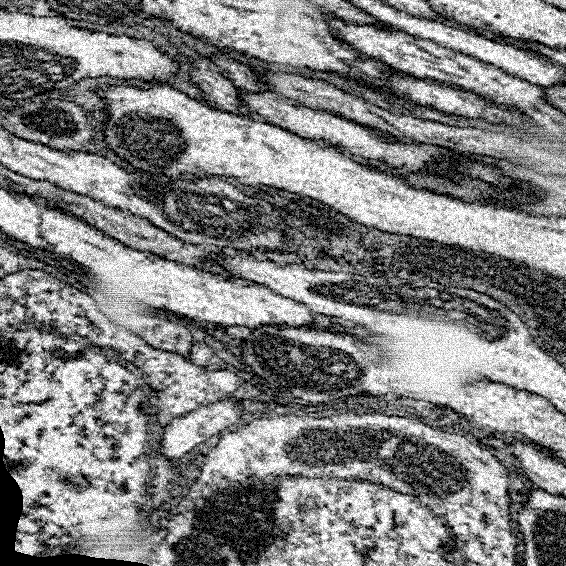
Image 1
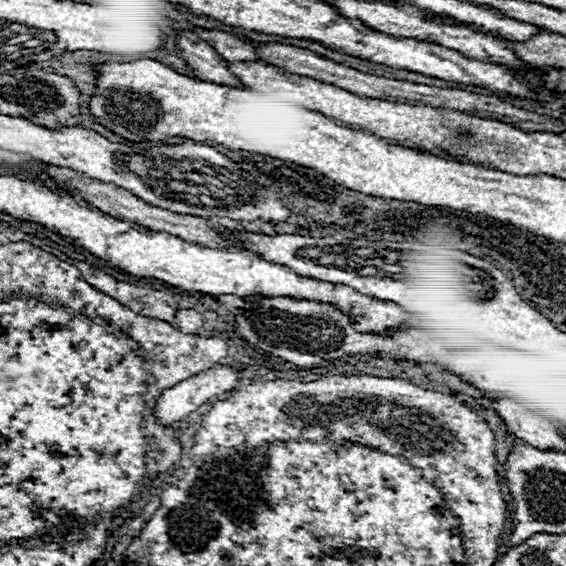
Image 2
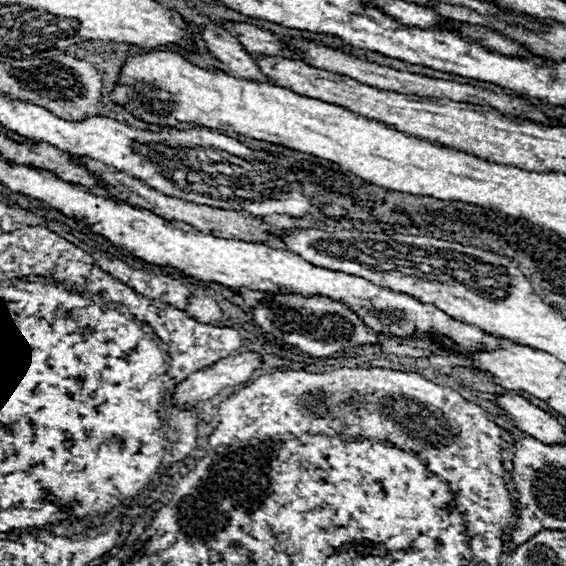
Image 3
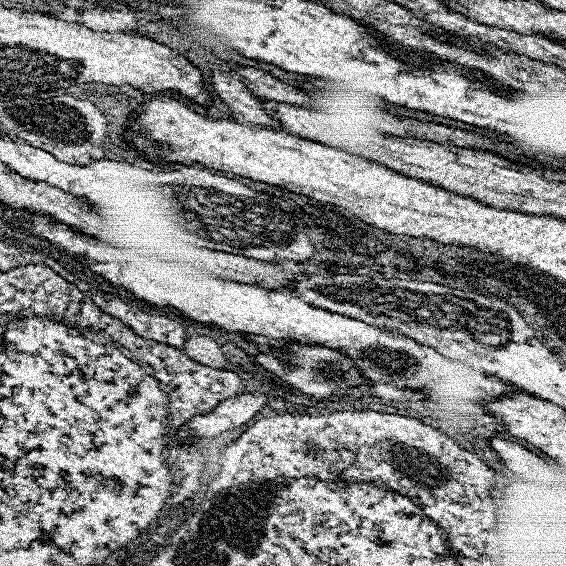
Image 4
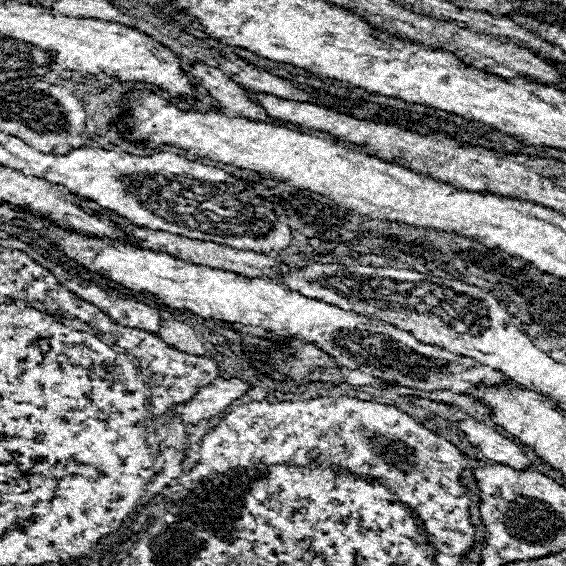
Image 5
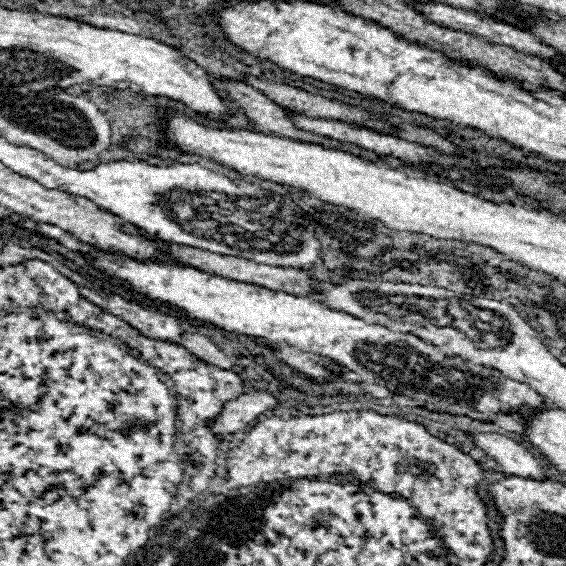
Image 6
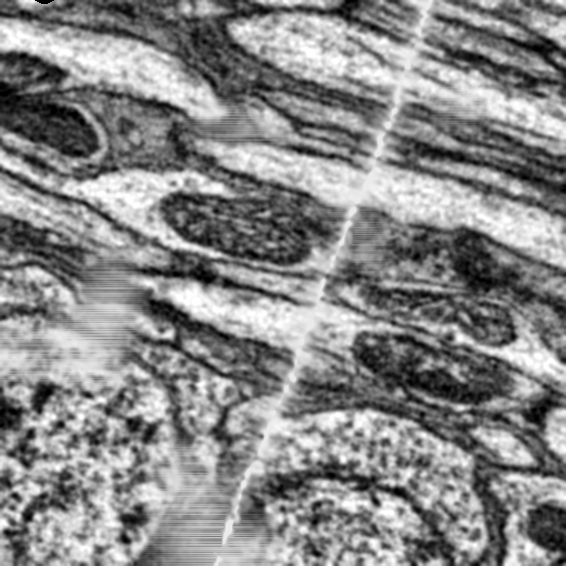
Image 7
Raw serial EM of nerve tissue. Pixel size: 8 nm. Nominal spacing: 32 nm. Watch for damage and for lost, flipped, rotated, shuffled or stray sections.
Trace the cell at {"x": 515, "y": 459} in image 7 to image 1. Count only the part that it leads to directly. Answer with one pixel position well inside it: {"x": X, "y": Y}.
{"x": 553, "y": 477}

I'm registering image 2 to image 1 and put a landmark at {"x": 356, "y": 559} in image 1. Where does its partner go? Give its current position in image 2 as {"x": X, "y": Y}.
{"x": 349, "y": 522}

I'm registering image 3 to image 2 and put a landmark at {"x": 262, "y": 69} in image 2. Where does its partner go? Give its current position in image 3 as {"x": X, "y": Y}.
{"x": 281, "y": 60}

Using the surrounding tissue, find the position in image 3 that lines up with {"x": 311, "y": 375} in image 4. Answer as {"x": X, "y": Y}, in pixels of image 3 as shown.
{"x": 312, "y": 332}

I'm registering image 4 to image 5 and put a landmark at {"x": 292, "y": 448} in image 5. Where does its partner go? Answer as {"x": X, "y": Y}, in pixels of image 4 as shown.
{"x": 315, "y": 462}

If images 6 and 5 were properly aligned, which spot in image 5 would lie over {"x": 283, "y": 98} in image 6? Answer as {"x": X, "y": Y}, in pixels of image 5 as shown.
{"x": 258, "y": 84}

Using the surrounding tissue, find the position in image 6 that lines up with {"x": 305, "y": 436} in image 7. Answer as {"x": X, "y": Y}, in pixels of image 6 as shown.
{"x": 303, "y": 441}

